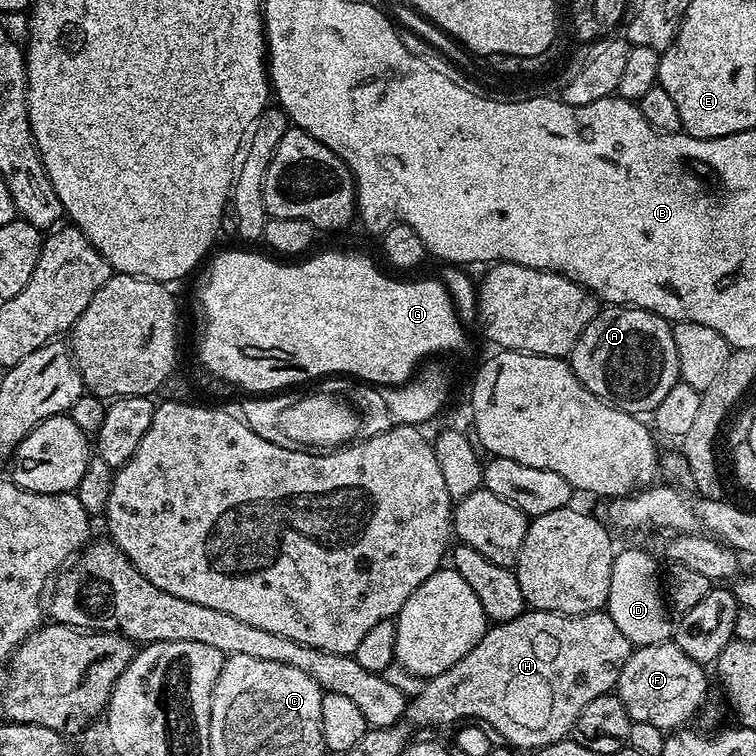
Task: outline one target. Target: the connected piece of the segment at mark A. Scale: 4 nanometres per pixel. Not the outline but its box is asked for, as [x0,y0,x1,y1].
[570,306,680,414]

